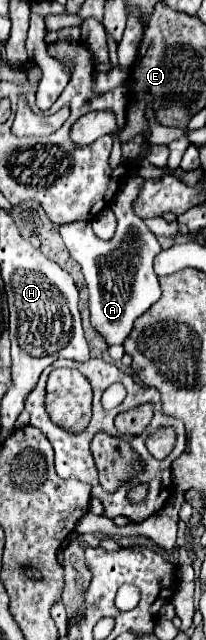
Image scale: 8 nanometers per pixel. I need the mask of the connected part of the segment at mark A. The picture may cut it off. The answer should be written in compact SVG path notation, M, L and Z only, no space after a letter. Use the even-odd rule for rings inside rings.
M123 205L123 209L125 211L119 211L115 237L109 241L101 241L93 233L89 221L53 224L53 229L63 235L71 257L77 259L83 269L89 289L89 319L93 329L107 345L123 345L133 329L133 321L141 317L161 297L159 277L153 269L153 261L163 249L145 221L131 213L131 205ZM117 259L123 259L123 269L115 265Z

